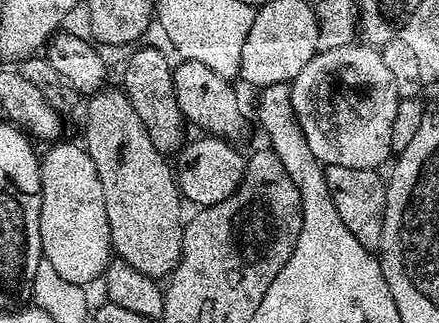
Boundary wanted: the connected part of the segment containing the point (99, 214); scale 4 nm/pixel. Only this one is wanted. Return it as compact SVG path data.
M67 140L59 141L57 144L51 145L47 154L43 153L40 158L40 165L42 168L42 181L40 183L40 201L38 207L40 208L40 240L42 241L42 258L52 264L52 268L56 268L60 276L64 280L68 280L72 285L80 287L89 287L89 282L94 282L103 277L106 272L107 266L112 261L112 247L110 245L110 229L108 228L108 212L104 208L104 192L102 185L98 179L96 172L96 164L92 164L92 156L81 145L73 146L72 143L66 142Z

